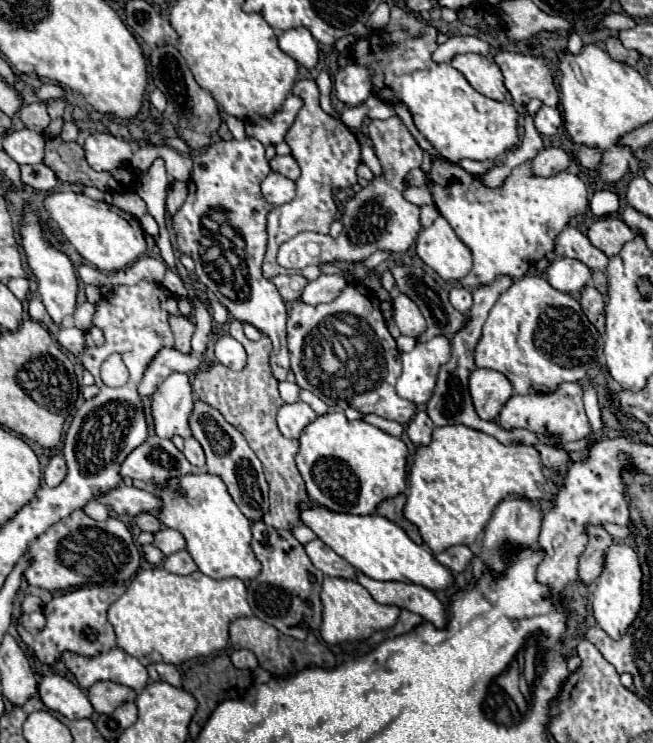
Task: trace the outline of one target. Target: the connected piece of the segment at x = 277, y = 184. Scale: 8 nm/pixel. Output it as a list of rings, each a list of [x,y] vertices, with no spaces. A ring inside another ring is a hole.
[[[270,172],[262,182],[262,194],[270,204],[280,206],[296,196],[296,184],[278,172]]]

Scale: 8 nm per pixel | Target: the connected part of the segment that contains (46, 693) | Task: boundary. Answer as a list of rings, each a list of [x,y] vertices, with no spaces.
[[[58,674],[44,676],[38,684],[38,692],[40,692],[42,702],[50,710],[56,710],[70,720],[92,718],[94,714],[94,708],[90,700],[86,698],[86,694],[78,686],[74,686],[70,680]]]

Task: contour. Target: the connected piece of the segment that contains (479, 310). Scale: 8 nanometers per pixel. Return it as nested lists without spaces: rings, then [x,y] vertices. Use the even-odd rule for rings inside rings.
[[[500,276],[500,278],[498,278],[496,282],[492,282],[490,286],[480,286],[480,288],[474,290],[474,304],[472,304],[472,310],[470,310],[470,314],[468,314],[468,322],[464,322],[464,326],[454,334],[454,340],[452,340],[452,358],[450,358],[450,362],[446,362],[444,366],[440,366],[438,384],[436,384],[436,390],[434,390],[432,398],[430,398],[430,402],[426,404],[426,412],[428,412],[428,416],[432,418],[432,422],[434,422],[436,426],[464,424],[464,426],[470,426],[470,428],[474,428],[474,430],[480,430],[480,432],[486,432],[486,434],[498,438],[498,440],[500,440],[502,444],[506,444],[506,446],[508,446],[508,444],[518,444],[518,442],[538,446],[538,444],[542,444],[542,440],[540,440],[534,432],[530,432],[530,430],[526,430],[526,428],[504,430],[504,428],[500,428],[500,426],[494,424],[494,422],[482,420],[482,418],[476,414],[476,410],[474,410],[474,406],[472,406],[472,400],[470,400],[470,392],[468,392],[468,376],[470,376],[470,372],[476,368],[476,364],[474,364],[474,348],[476,348],[476,344],[478,344],[478,340],[480,340],[482,324],[484,324],[484,320],[486,320],[486,316],[488,316],[488,312],[490,312],[490,308],[494,306],[494,302],[498,300],[498,296],[500,296],[504,290],[508,290],[510,284],[512,284],[512,278]]]

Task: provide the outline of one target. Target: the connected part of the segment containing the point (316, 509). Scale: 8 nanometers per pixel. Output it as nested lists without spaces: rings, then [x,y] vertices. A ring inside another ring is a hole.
[[[300,502],[300,520],[336,554],[348,560],[356,570],[374,580],[396,580],[426,586],[428,590],[446,590],[452,584],[452,574],[430,552],[414,544],[406,532],[380,514],[356,516],[332,512],[316,502]]]

